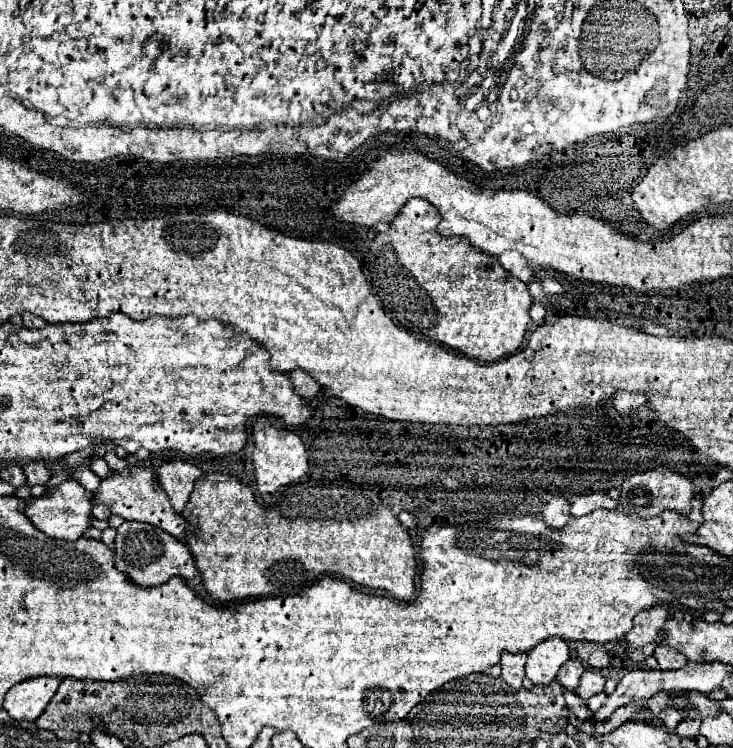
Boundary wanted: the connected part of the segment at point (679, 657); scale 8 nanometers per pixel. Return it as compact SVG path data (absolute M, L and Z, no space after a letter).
M657 646L653 656L657 658L661 670L679 670L687 664L687 658L681 652L677 652L673 648L667 648L667 646Z

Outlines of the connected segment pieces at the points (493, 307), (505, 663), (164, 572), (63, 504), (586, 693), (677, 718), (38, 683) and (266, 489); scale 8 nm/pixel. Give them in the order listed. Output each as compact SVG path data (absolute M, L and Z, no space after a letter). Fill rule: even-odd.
M411 198L399 212L399 216L389 224L389 230L378 233L374 236L366 236L367 228L357 227L349 224L351 231L337 230L337 240L341 240L341 247L347 248L361 260L363 272L367 276L367 282L379 296L379 300L385 306L385 312L393 322L403 326L411 334L421 334L423 338L431 338L441 342L443 346L449 346L453 350L463 352L469 358L477 358L481 362L497 362L503 356L509 356L517 352L525 340L527 326L531 322L529 308L533 304L533 298L527 290L527 286L513 278L495 256L479 252L469 242L459 238L445 238L437 232L440 214L436 208L427 200ZM435 300L453 300L453 310L445 310L443 306L431 306L429 302ZM475 300L485 300L483 304L475 304Z
M501 654L501 678L515 690L521 688L521 682L525 678L525 660L527 654Z
M123 522L117 528L115 538L115 566L125 572L135 584L139 586L159 586L175 576L183 576L191 580L197 574L197 566L193 554L189 552L187 544L179 542L177 538L169 536L161 528L141 522Z
M65 480L51 494L43 494L35 502L29 502L25 506L25 514L35 524L35 528L39 528L43 534L47 534L51 538L75 542L77 538L81 538L91 528L91 520L93 520L91 508L93 508L91 492L87 492L75 480Z
M587 670L583 676L581 676L581 682L579 682L579 688L577 688L577 694L585 700L589 700L591 696L599 694L605 690L605 678L597 672L597 670Z
M669 706L669 708L665 708L665 710L659 714L659 720L665 724L665 728L667 728L669 732L673 732L683 718L681 718L681 714L677 712L677 708Z
M39 676L33 680L25 680L7 692L3 708L7 708L9 716L17 722L23 720L35 722L43 714L49 700L53 698L57 686L59 678L53 676Z
M265 418L255 424L251 430L255 438L253 446L253 470L257 480L257 492L261 494L275 494L279 486L287 486L297 482L301 476L307 474L307 452L297 434L293 434L289 428L281 428L277 422Z

